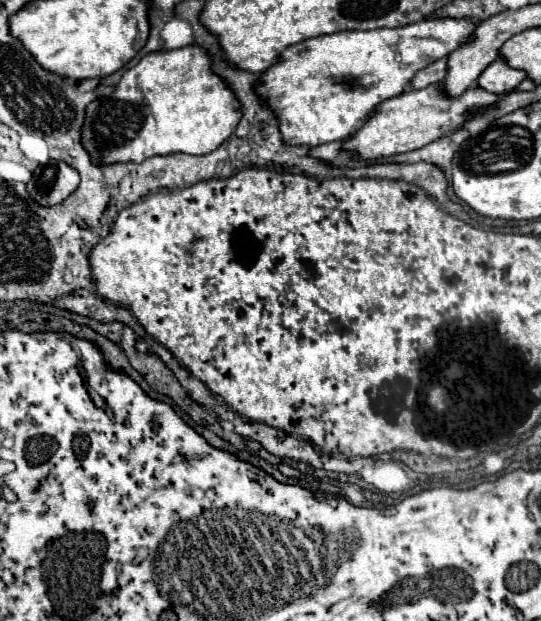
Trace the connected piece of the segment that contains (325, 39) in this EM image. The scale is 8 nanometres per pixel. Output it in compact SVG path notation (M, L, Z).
M431 18L399 28L377 28L377 30L347 30L327 36L317 36L311 40L305 40L303 44L297 44L295 48L287 48L283 52L283 60L279 64L273 64L269 70L261 76L261 86L257 92L267 100L267 104L287 120L287 124L281 124L281 134L287 144L297 146L317 146L333 140L343 140L357 132L375 108L389 98L395 98L403 94L411 80L415 78L417 70L427 68L435 60L449 56L455 48L471 42L479 22L465 22L463 18Z

